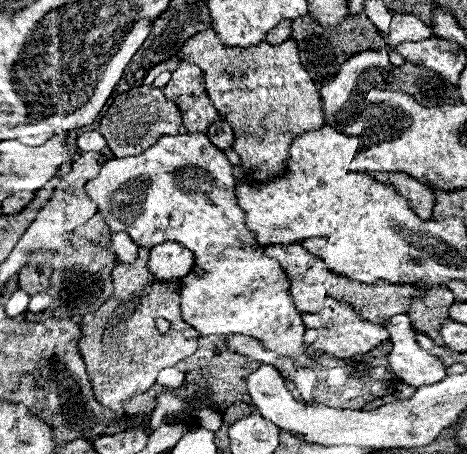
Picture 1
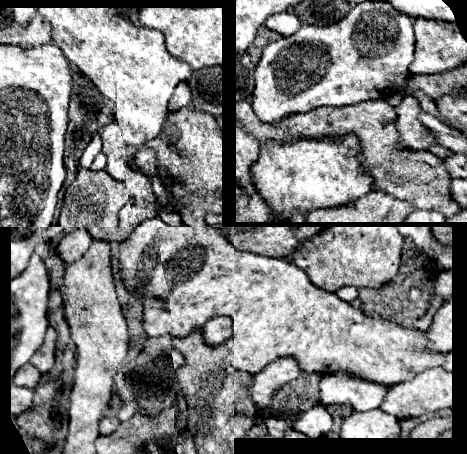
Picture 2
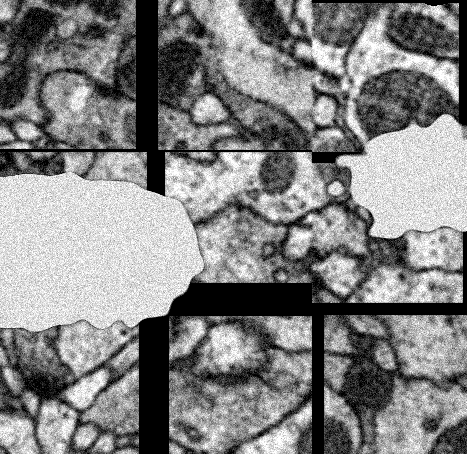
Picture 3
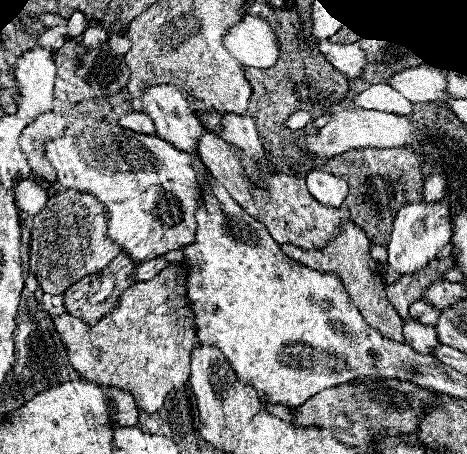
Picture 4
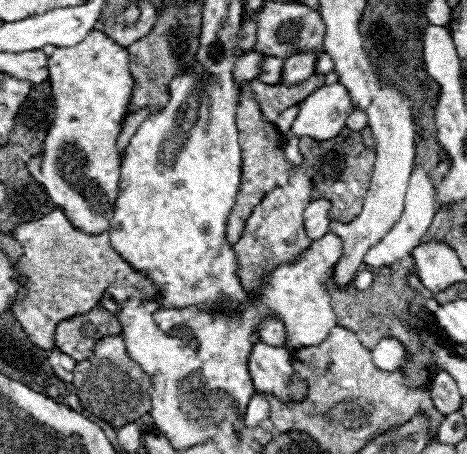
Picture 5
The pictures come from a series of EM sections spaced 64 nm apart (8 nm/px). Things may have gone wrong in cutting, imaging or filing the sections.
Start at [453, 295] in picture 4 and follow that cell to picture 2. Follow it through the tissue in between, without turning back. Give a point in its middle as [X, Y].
[466, 195]

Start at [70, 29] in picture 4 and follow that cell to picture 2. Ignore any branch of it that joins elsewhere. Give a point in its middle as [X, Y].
[108, 426]

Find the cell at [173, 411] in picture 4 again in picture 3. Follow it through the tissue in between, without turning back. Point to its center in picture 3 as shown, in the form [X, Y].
[367, 385]

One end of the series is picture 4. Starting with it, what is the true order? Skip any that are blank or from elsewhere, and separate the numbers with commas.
4, 5, 1, 2, 3

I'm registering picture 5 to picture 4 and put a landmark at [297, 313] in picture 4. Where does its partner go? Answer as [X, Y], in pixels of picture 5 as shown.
[193, 193]

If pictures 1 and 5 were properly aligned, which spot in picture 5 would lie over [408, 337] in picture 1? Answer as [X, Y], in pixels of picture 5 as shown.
[294, 122]

